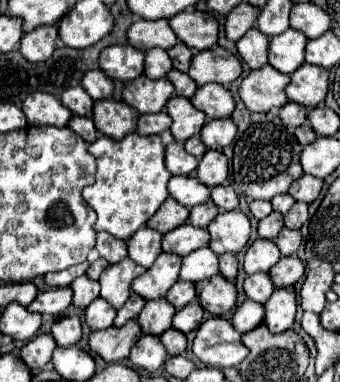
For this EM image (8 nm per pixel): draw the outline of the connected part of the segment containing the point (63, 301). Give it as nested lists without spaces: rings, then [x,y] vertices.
[[[52,288],[48,292],[38,292],[34,302],[28,306],[30,312],[38,314],[62,314],[72,302],[72,292],[70,288]]]

